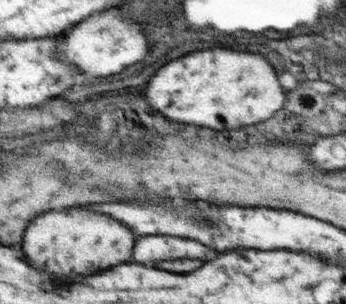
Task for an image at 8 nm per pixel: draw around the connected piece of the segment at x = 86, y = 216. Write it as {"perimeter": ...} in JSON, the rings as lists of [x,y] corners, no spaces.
{"perimeter":[[[65,208],[63,212],[47,212],[35,218],[27,230],[23,246],[31,258],[31,264],[43,272],[89,276],[93,272],[131,260],[135,242],[135,230],[127,228],[109,214],[99,214],[85,208]]]}

